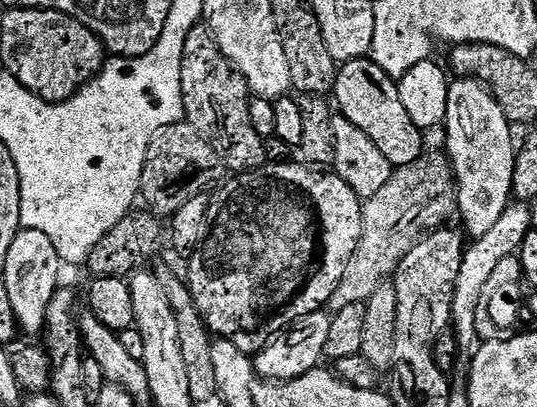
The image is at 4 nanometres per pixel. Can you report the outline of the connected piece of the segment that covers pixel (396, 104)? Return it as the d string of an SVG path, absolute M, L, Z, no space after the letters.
M369 57L341 63L338 78L334 81L332 98L336 106L338 101L338 106L342 109L341 117L356 128L360 128L360 132L364 132L364 136L368 136L368 140L372 140L372 144L376 144L376 148L380 148L380 152L388 156L391 167L412 164L412 160L416 160L424 152L424 146L422 146L424 131L416 124L412 124L412 116L408 116L407 110L404 109L404 100L400 100L398 82L390 78L388 72L384 72L384 68L380 68Z

